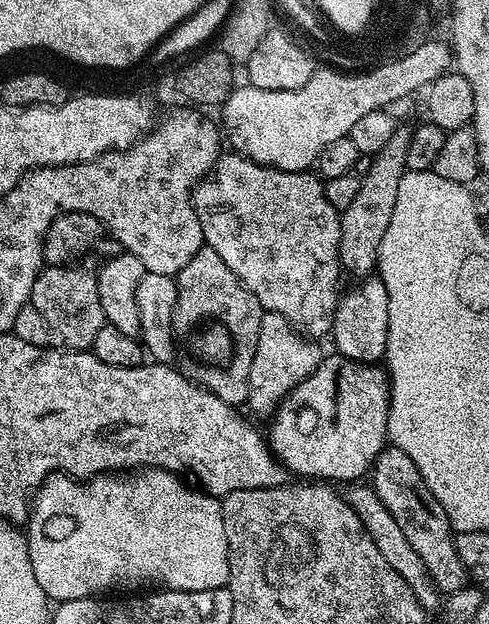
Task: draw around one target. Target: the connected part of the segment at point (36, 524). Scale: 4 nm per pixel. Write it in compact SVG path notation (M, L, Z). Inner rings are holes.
M148 467L148 468L147 468L147 469L136 469L136 470L133 470L133 471L132 471L132 472L131 472L131 473L100 473L100 474L97 474L97 475L96 475L96 476L95 476L95 477L88 477L88 478L96 478L96 479L88 479L88 480L86 480L86 481L85 481L85 483L79 483L79 481L78 481L78 480L76 480L76 479L79 479L79 478L76 478L76 477L73 477L73 476L72 476L72 475L71 475L71 474L68 474L68 473L53 473L53 474L51 474L51 475L49 475L49 476L48 476L48 478L47 478L47 479L45 479L45 480L44 480L44 484L42 484L42 486L40 486L40 487L38 487L38 488L36 488L36 490L35 490L35 492L34 492L34 498L33 498L33 500L32 500L32 502L31 502L31 504L30 504L30 510L29 510L29 513L28 513L28 521L27 521L27 524L26 524L26 538L27 538L27 541L28 541L28 552L29 552L29 553L30 553L30 561L31 561L31 562L32 562L32 568L33 568L33 569L34 569L34 577L38 577L38 585L42 585L42 589L43 589L43 590L44 590L44 592L46 592L46 594L47 594L47 595L48 595L48 598L49 598L49 600L52 600L52 601L63 601L63 600L65 600L65 599L90 599L90 598L93 598L93 597L100 597L100 596L103 596L103 595L104 595L104 594L105 594L105 593L116 593L116 592L119 592L119 591L116 591L116 590L118 590L118 589L119 589L119 587L140 587L140 588L136 588L136 589L163 589L163 590L166 590L166 591L201 591L201 590L202 590L202 589L218 589L218 588L219 588L219 587L227 587L227 585L228 585L228 542L227 542L227 541L226 541L226 525L225 525L225 524L224 524L224 518L223 518L223 517L222 517L222 509L221 509L221 508L220 508L220 504L221 504L221 500L220 500L220 499L219 499L219 498L217 498L217 496L215 496L215 495L209 495L209 494L207 494L207 493L205 493L205 492L204 492L204 491L203 491L203 490L200 490L200 489L197 489L197 491L195 491L195 489L194 489L194 488L192 488L192 487L187 487L187 485L186 485L186 484L184 484L184 483L183 483L183 481L182 481L182 480L180 480L180 479L183 479L183 478L181 478L181 476L180 476L180 475L179 475L179 474L177 474L177 472L175 472L175 471L165 471L165 470L164 470L164 468L163 468L163 467Z

